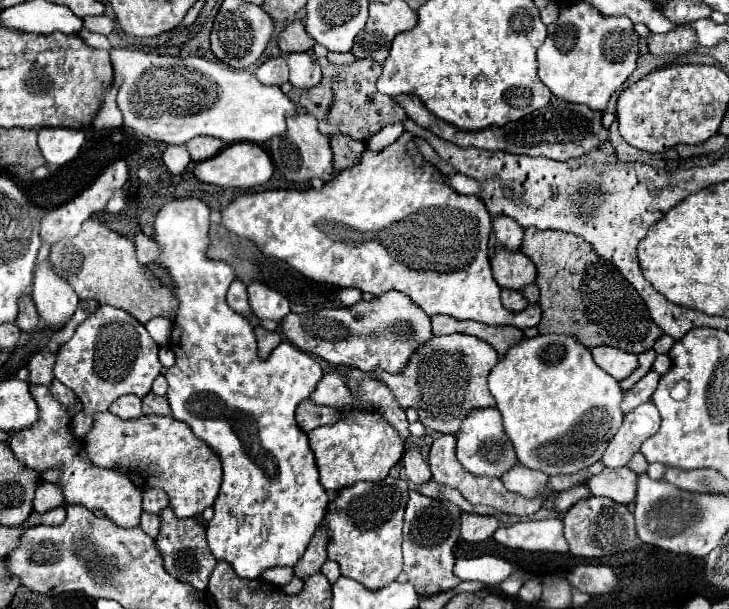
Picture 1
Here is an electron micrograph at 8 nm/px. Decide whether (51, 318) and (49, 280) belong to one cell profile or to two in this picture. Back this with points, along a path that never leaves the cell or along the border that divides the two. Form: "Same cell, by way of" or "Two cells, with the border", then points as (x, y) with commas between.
Same cell, by way of (44, 299)

